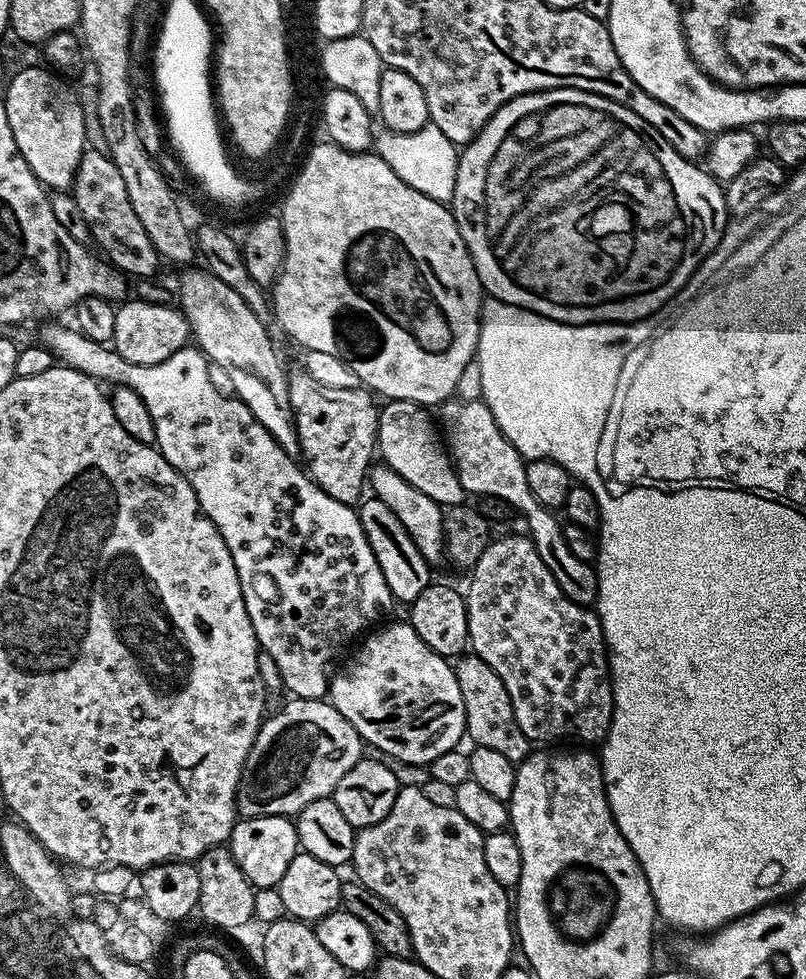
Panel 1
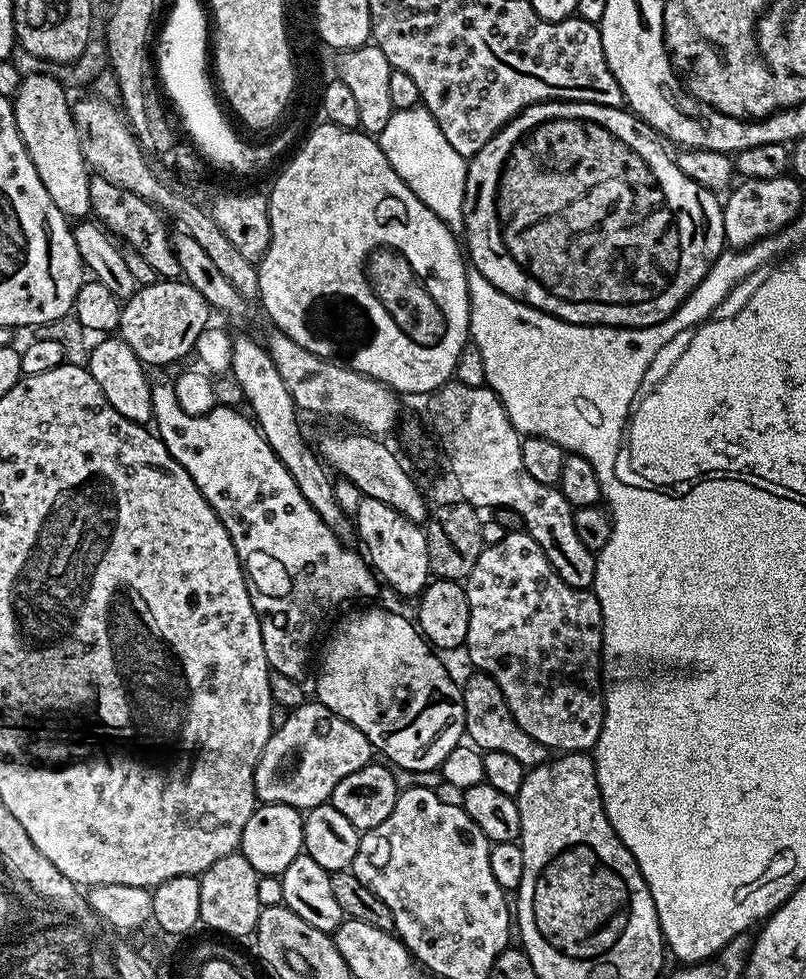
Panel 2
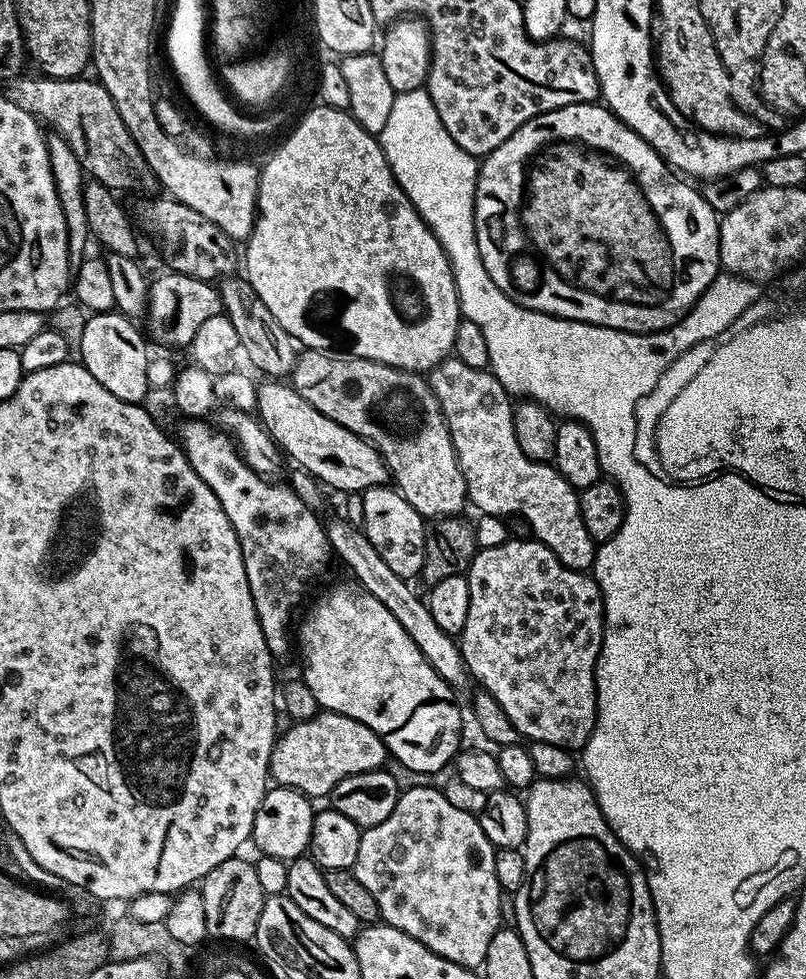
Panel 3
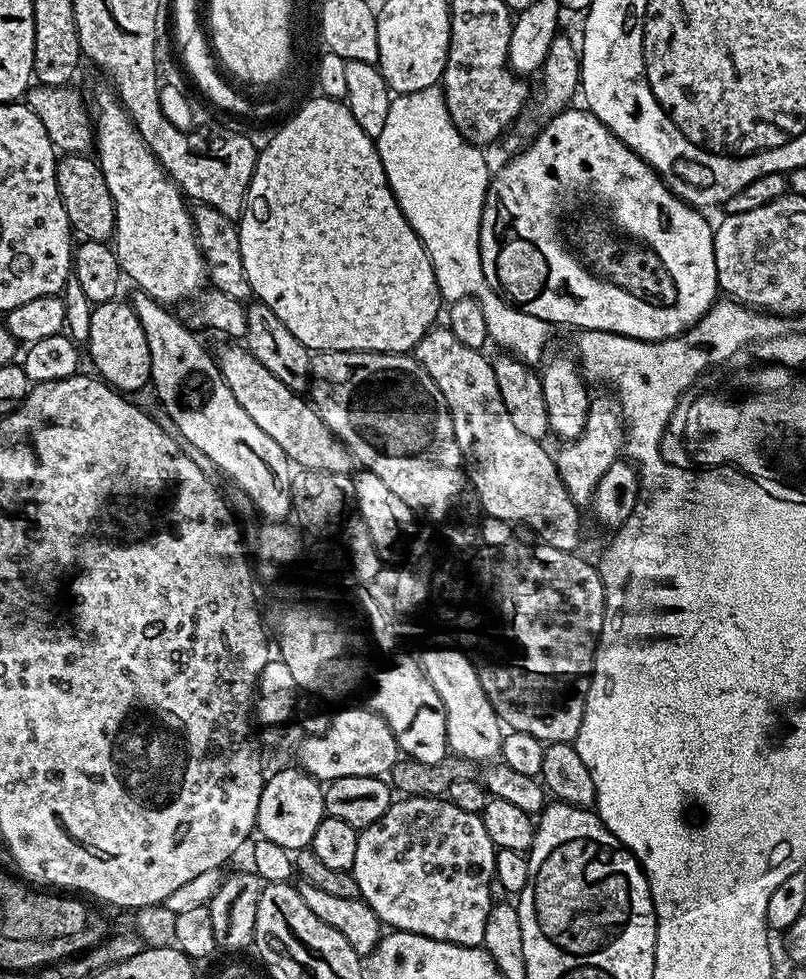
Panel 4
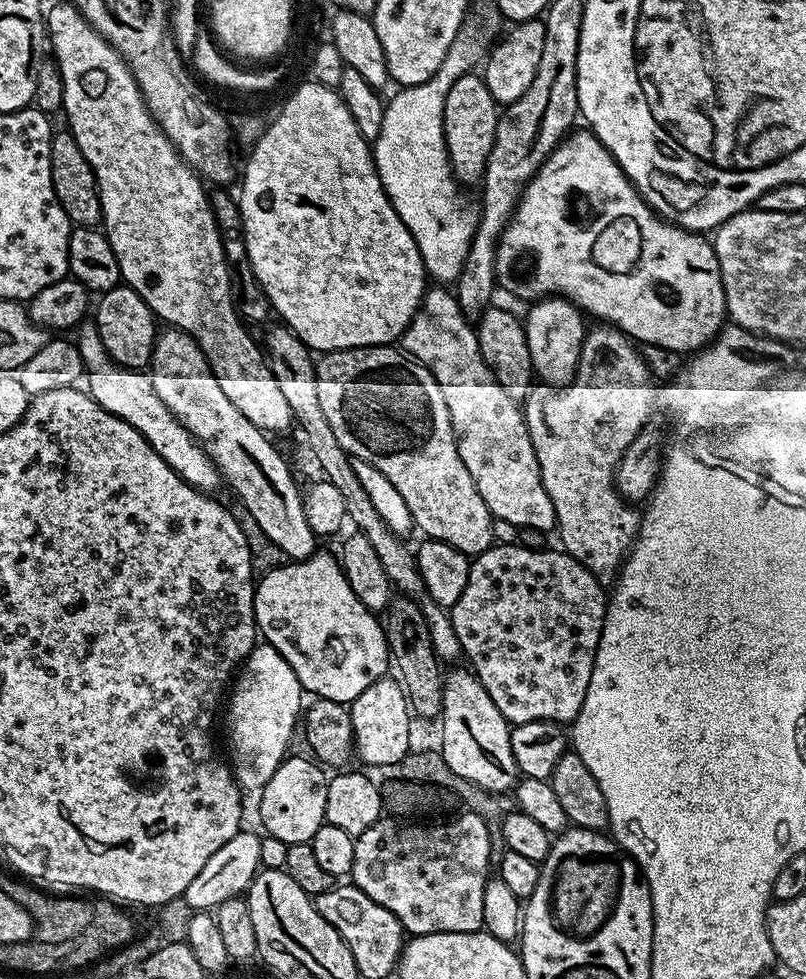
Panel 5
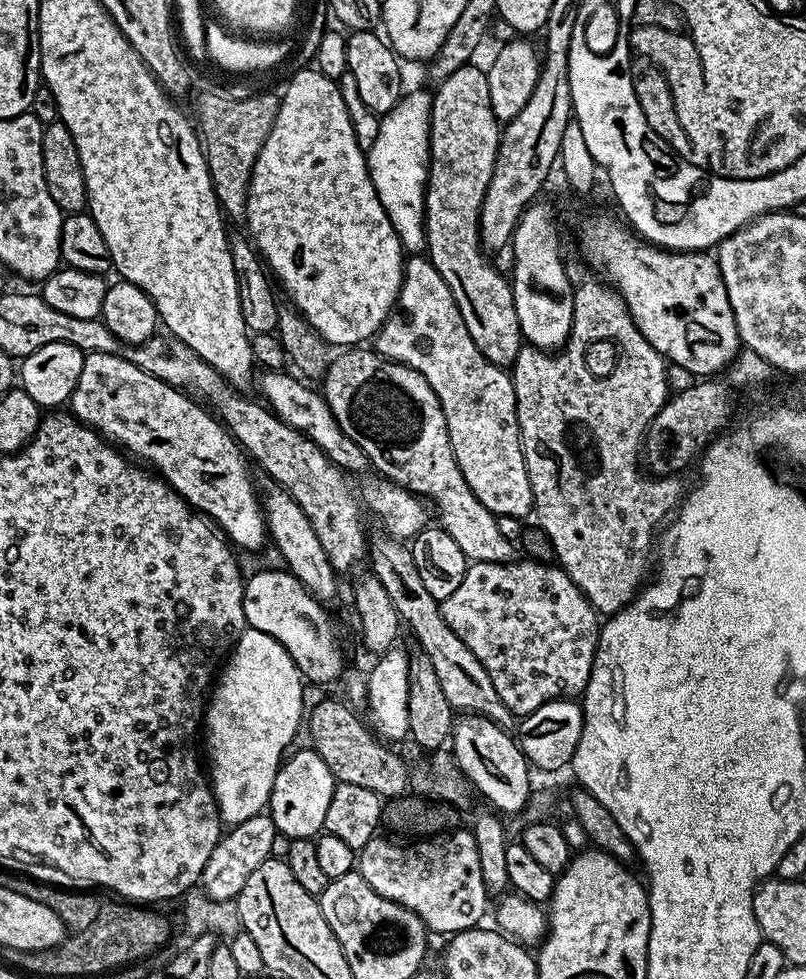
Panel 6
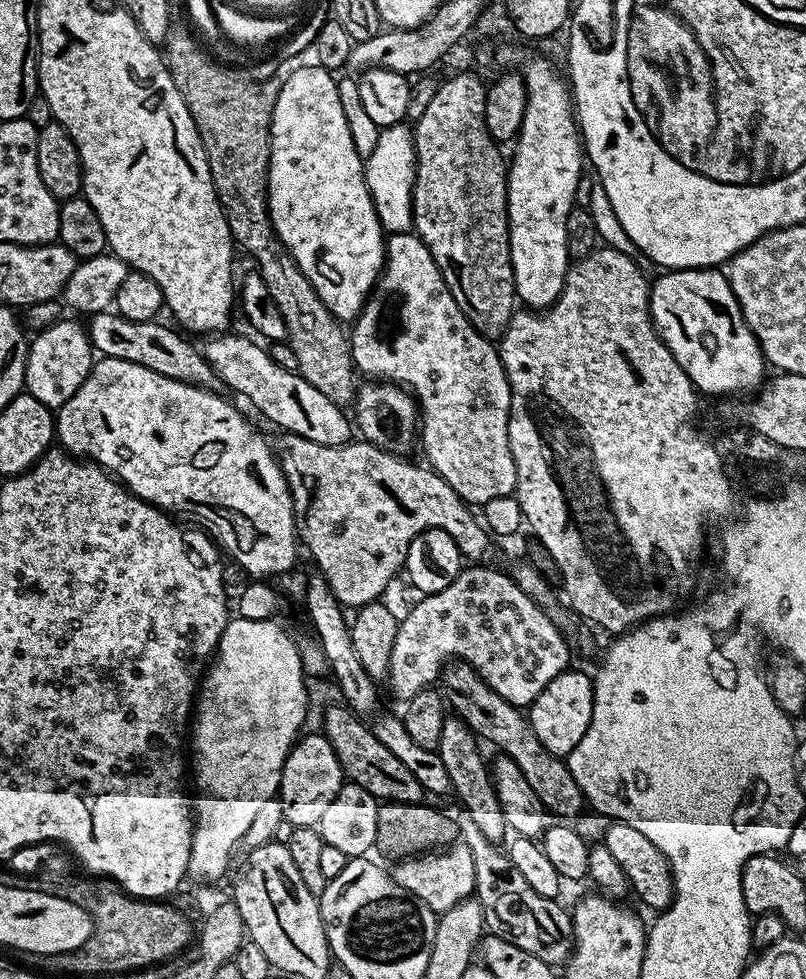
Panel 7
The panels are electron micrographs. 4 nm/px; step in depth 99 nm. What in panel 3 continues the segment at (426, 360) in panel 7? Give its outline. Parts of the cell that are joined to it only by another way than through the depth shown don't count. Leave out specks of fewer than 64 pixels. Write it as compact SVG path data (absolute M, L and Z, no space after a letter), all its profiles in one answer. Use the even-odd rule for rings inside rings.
M449 358L427 373L426 379L444 415L456 451L456 461L466 482L468 500L476 503L481 513L508 518L513 512L528 520L532 527L531 535L549 548L560 559L562 566L588 572L595 565L598 545L590 538L590 534L586 534L586 522L582 522L577 489L569 486L566 478L562 478L562 474L551 463L531 460L522 454L522 446L518 446L518 438L514 438L514 404L510 393L500 385L498 378L491 371L474 370L474 366L466 366L466 362Z

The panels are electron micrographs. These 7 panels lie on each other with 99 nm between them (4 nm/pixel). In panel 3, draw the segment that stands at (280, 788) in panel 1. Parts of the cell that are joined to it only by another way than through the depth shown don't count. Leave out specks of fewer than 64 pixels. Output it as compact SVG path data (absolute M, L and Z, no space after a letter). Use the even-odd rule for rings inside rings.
M321 710L312 720L302 720L291 727L277 739L268 767L269 777L281 788L293 788L309 798L327 797L342 778L375 772L385 763L383 738L354 718Z

